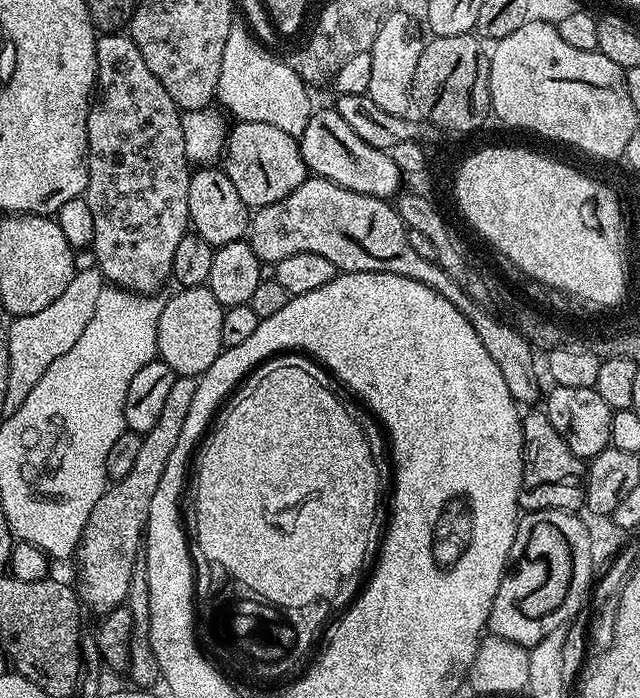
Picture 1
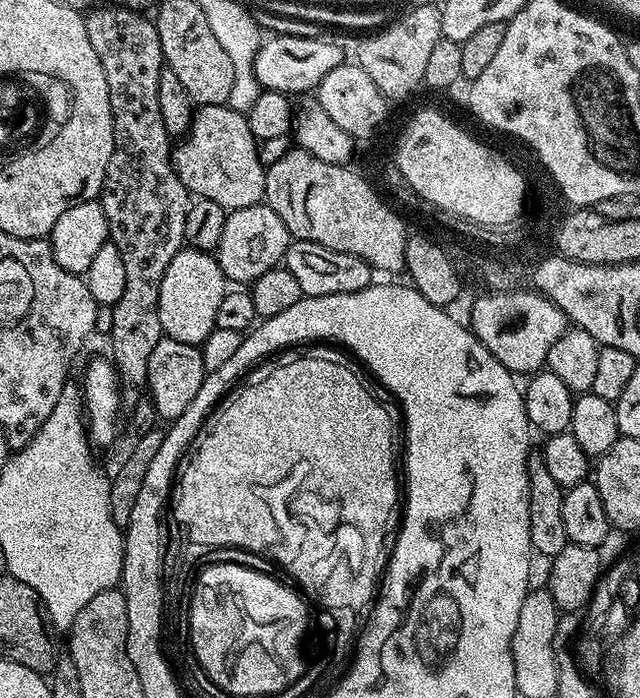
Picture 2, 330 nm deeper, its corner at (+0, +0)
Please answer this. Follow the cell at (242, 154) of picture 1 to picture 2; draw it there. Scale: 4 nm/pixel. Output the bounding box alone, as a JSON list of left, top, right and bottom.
[172,104,266,210]

